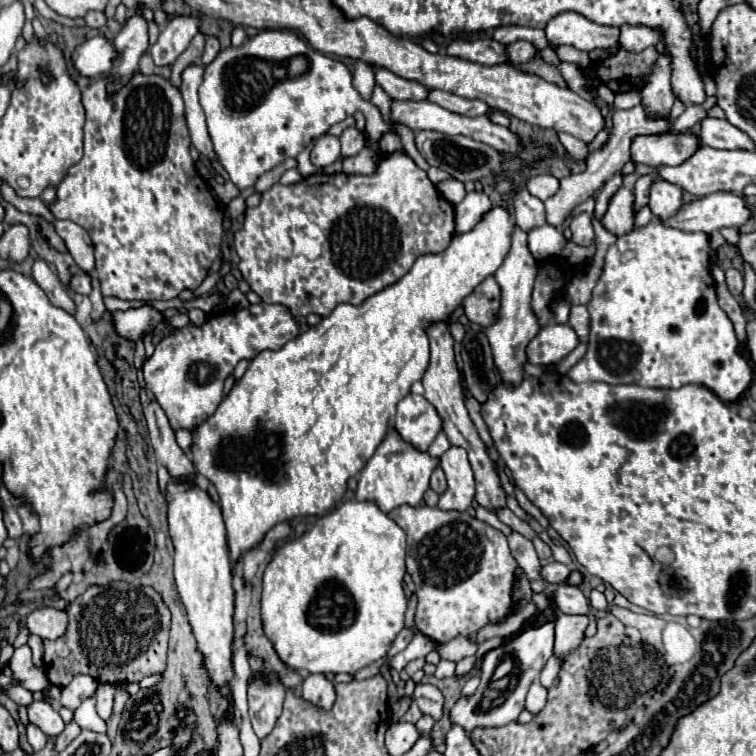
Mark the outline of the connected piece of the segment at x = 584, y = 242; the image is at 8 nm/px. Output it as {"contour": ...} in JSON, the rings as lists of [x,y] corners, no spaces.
{"contour":[[[582,212],[582,214],[576,214],[570,222],[570,232],[572,232],[572,242],[578,244],[578,246],[590,246],[594,244],[594,228],[592,228],[592,222],[590,222],[590,214]]]}

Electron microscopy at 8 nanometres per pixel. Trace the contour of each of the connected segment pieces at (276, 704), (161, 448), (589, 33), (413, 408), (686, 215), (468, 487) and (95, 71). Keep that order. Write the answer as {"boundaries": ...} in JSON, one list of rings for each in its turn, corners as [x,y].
{"boundaries":[[[[256,680],[248,684],[248,706],[250,706],[250,722],[260,740],[268,736],[282,712],[284,702],[284,686],[276,680],[264,682]]],[[[152,398],[148,400],[144,408],[144,416],[148,422],[148,432],[152,440],[152,448],[156,458],[168,468],[172,478],[178,480],[194,480],[194,468],[190,458],[180,450],[180,446],[174,440],[174,430],[168,424],[168,418],[160,404]]],[[[562,12],[554,16],[546,26],[546,38],[558,44],[570,44],[578,50],[592,52],[596,48],[610,50],[620,44],[620,30],[614,26],[596,24],[578,12]]],[[[408,394],[398,404],[394,428],[400,432],[402,440],[420,448],[420,452],[426,452],[436,434],[442,430],[442,420],[424,396]]],[[[714,192],[684,204],[682,210],[662,224],[686,232],[714,232],[722,228],[740,228],[752,218],[746,198],[736,192]]],[[[452,446],[440,458],[440,466],[446,474],[448,488],[438,500],[440,510],[458,510],[466,512],[472,504],[474,482],[472,482],[472,468],[468,464],[468,456],[464,448]]],[[[94,36],[76,46],[72,54],[72,66],[80,76],[96,78],[112,70],[116,56],[118,52],[114,44],[110,44],[104,36]]]]}

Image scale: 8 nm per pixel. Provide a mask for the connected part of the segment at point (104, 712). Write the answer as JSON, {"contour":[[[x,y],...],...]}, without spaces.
{"contour":[[[100,684],[96,692],[96,710],[102,720],[108,720],[112,714],[114,704],[114,686],[112,684]]]}

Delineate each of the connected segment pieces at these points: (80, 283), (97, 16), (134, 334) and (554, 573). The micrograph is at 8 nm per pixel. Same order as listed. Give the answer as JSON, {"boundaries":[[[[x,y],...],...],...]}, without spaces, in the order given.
{"boundaries":[[[[88,274],[84,276],[74,276],[70,280],[70,288],[72,292],[80,292],[80,294],[90,294],[92,292],[92,278]]],[[[88,12],[88,14],[84,16],[84,20],[86,20],[86,24],[88,24],[90,28],[102,28],[102,26],[106,26],[106,22],[108,22],[108,18],[104,16],[104,12]]],[[[138,308],[138,310],[128,310],[128,312],[114,312],[114,324],[116,332],[128,340],[138,340],[144,332],[152,332],[162,314],[154,308]]],[[[550,562],[550,564],[546,564],[546,566],[542,568],[542,576],[544,576],[548,582],[552,582],[552,584],[566,582],[568,574],[570,574],[568,566],[564,566],[564,564],[560,564],[560,562]]]]}

